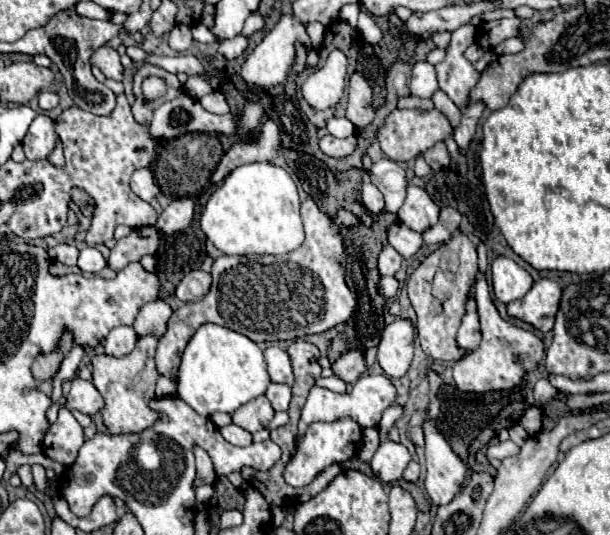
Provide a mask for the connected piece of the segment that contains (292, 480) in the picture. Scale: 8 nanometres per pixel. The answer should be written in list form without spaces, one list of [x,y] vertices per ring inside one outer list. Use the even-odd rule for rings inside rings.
[[[345,418],[345,420],[337,420],[337,422],[317,422],[311,424],[307,428],[307,434],[303,438],[303,442],[299,444],[295,456],[291,458],[291,462],[285,466],[285,482],[289,486],[307,486],[311,484],[323,470],[327,470],[333,464],[341,464],[349,458],[353,458],[357,454],[357,448],[361,446],[361,428],[357,422]]]

